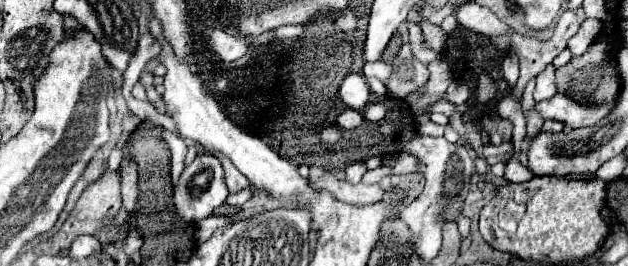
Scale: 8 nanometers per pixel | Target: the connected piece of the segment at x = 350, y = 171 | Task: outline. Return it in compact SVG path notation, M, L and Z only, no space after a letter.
M362 161L350 163L350 165L346 167L346 181L348 181L350 185L356 185L356 183L360 183L360 179L362 179L364 171L366 171L366 167L364 167L364 163L362 163Z

